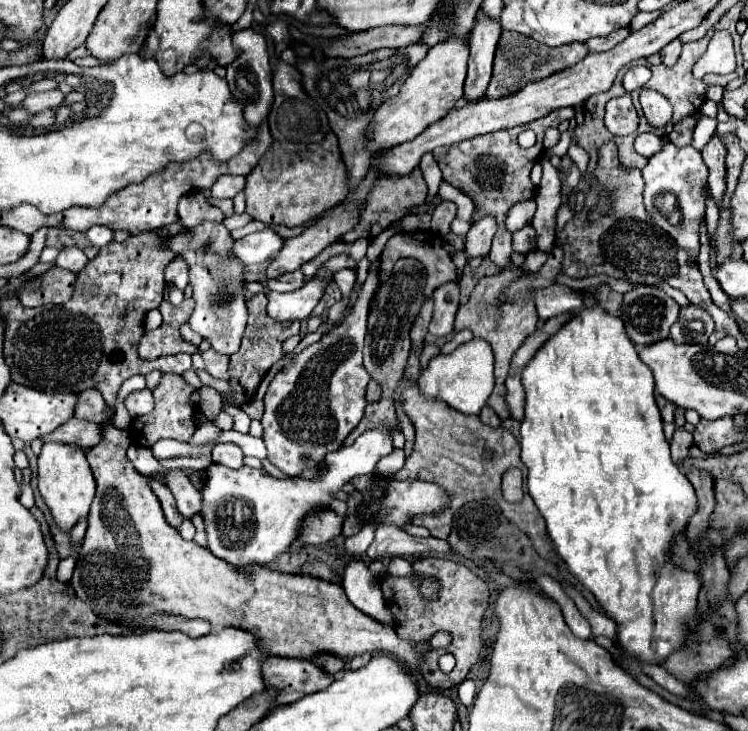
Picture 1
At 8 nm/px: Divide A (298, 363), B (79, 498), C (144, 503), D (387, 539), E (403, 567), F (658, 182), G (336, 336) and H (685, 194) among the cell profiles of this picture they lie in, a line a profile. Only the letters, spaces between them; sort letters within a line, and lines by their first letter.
A G
B
C
D
E
F H

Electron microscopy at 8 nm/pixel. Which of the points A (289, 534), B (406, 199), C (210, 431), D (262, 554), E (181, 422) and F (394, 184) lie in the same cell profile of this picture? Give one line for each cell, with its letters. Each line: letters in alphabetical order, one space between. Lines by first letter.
A D
B F
C
E

